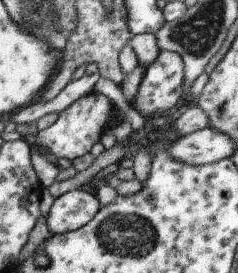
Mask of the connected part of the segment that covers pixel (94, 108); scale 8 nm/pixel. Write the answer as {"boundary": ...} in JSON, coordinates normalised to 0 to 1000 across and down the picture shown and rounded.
{"boundary":[[[403,337],[307,374],[244,421],[239,440],[206,469],[147,491],[160,549],[189,579],[231,597],[248,579],[307,590],[307,582],[374,560],[391,527],[416,513],[412,491],[433,462],[458,447],[445,473],[462,473],[496,436],[496,410],[483,410],[483,425],[466,432],[458,403],[462,385],[450,359]]]}

